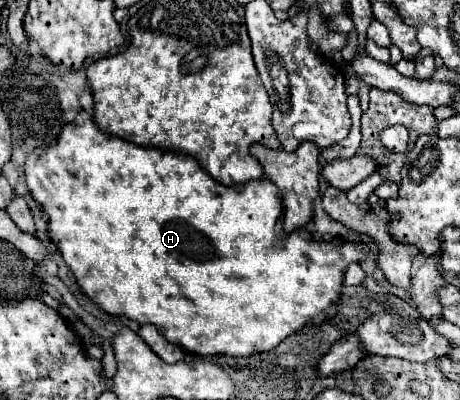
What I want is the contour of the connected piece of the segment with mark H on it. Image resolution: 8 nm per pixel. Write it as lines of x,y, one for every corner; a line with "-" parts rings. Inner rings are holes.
80,110
78,116
60,130
56,144
50,144
38,156
34,154
28,156
24,164
24,172
26,172
26,184
32,198
48,214
48,230
46,230
48,238
58,246
64,262
72,270
82,292
94,304
98,304
102,312
110,316
126,316
130,320
136,320
138,324
154,324
168,342
200,356
214,356
214,354
250,356
254,352
272,350
284,338
288,338
302,326
324,322
328,316
336,314
336,302
340,300
340,290
342,290
344,272
348,264
360,262
364,258
364,252
356,250
354,244
346,246
346,244
334,244
334,242
318,242
304,228
292,234
286,234
282,230
280,192
270,180
262,178
262,180
252,180
252,182
244,182
236,186
224,186
216,182
208,172
204,172
198,160
190,154
168,152
168,150
150,148
150,146
136,146
134,142
126,142
122,138
104,134
96,126
92,114
88,114
86,110

